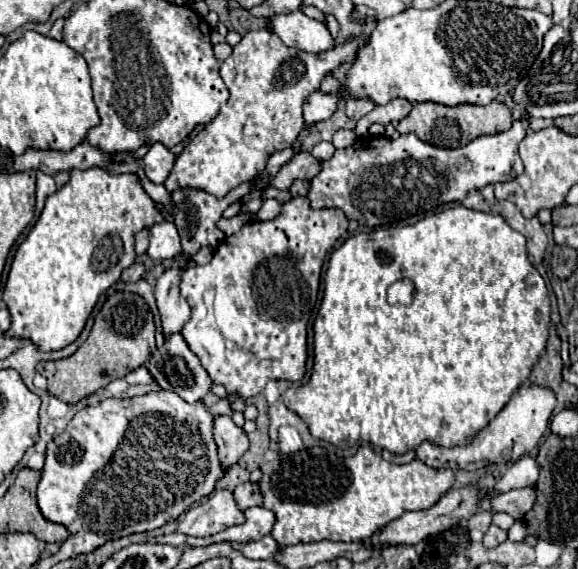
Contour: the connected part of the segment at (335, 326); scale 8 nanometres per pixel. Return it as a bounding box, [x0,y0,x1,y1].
[284,206,550,454]

